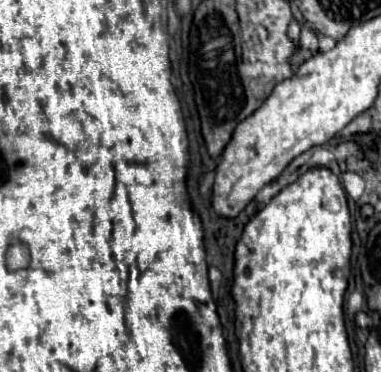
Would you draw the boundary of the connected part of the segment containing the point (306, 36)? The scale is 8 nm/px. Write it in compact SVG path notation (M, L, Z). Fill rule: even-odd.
M304 26L301 29L305 29L305 32L300 34L300 46L302 48L307 48L312 53L318 51L318 38L314 35L314 31L312 31L310 26ZM309 29L309 31L308 31Z

